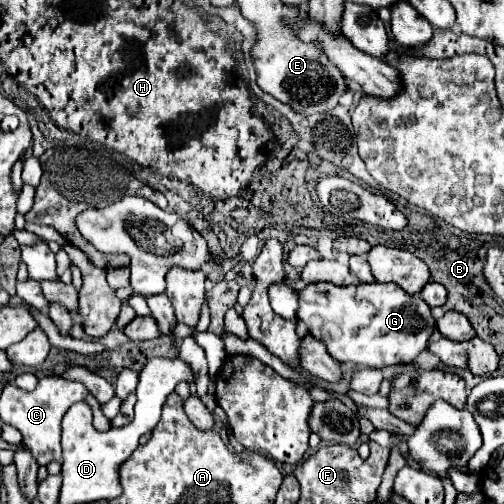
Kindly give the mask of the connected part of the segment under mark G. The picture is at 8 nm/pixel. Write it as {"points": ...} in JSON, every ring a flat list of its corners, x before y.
{"points":[[308,284,300,290,298,318,306,322,310,334,322,340,328,354,338,362,352,362,368,368,384,368,394,364,412,362,428,344,436,330,430,306,420,296,406,294,396,284,358,284,358,286,334,286,334,284]]}

